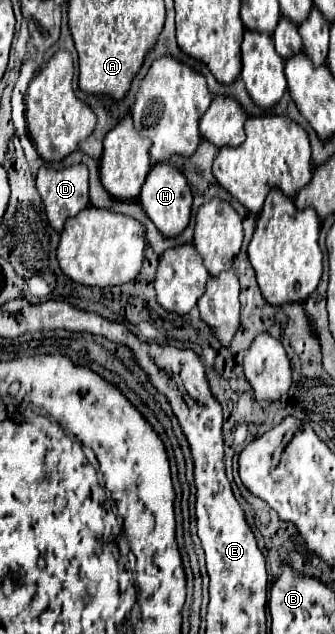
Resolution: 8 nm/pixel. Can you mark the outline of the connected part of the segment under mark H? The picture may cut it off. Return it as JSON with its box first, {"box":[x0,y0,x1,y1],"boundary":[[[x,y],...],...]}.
{"box":[139,161,193,237],"boundary":[[[163,161],[151,167],[151,173],[147,175],[147,181],[143,183],[139,203],[143,211],[149,215],[149,219],[155,223],[155,227],[165,237],[177,237],[189,223],[193,193],[191,193],[191,187],[187,185],[187,179],[169,161]]]}

